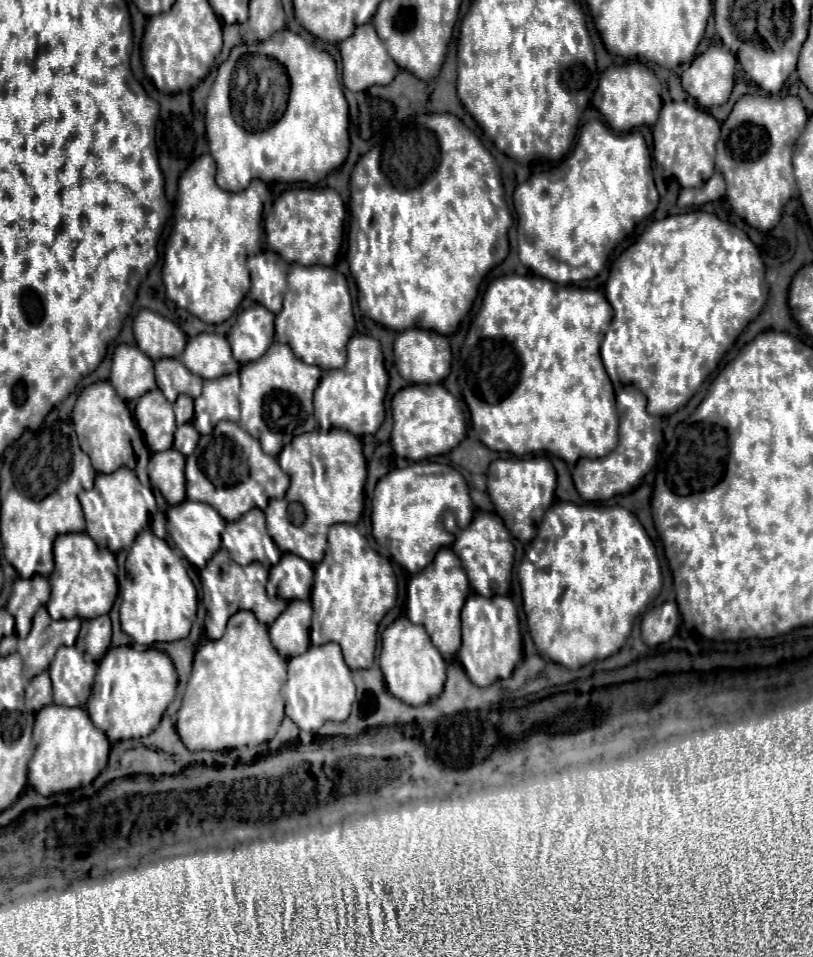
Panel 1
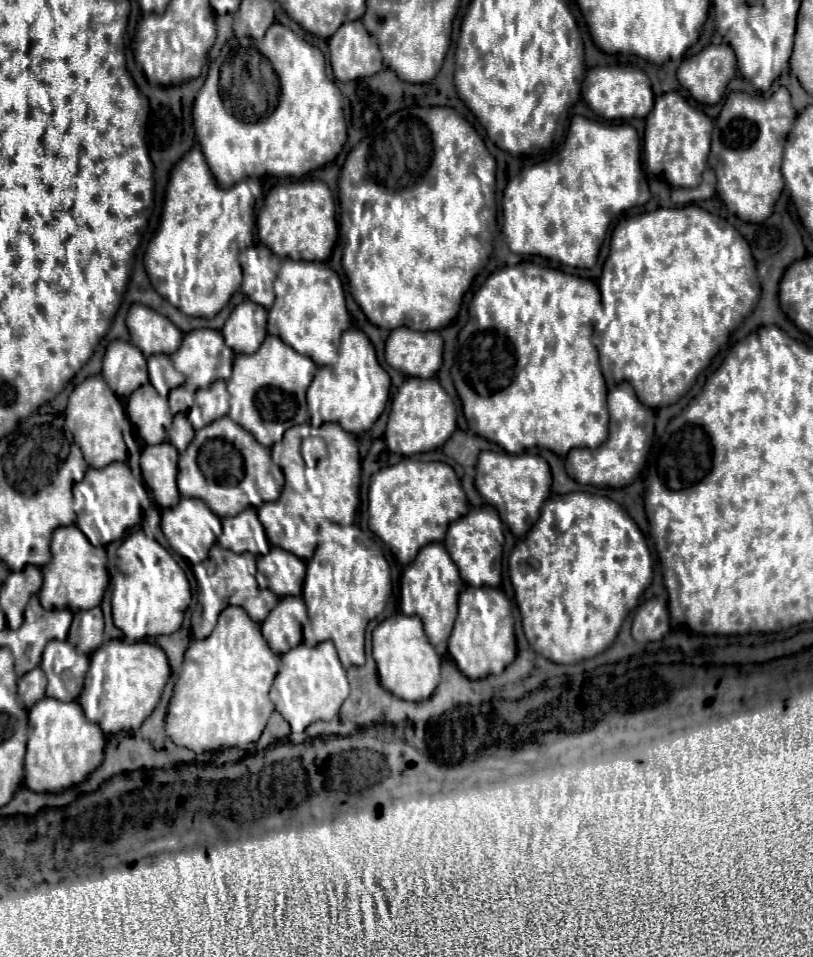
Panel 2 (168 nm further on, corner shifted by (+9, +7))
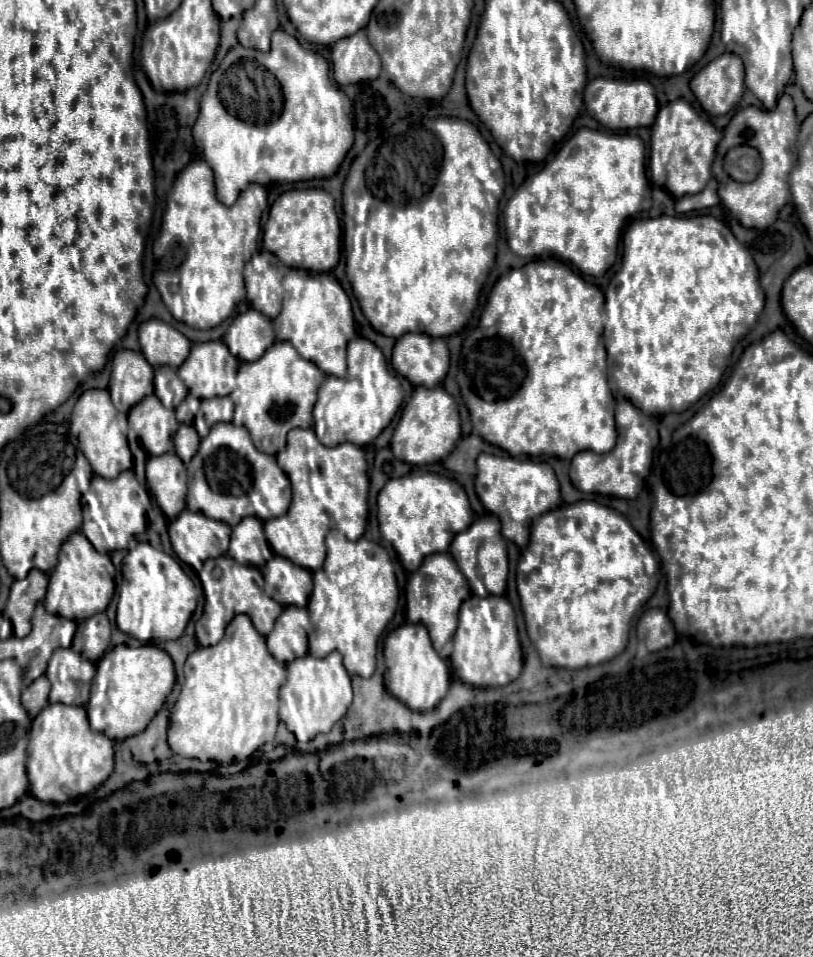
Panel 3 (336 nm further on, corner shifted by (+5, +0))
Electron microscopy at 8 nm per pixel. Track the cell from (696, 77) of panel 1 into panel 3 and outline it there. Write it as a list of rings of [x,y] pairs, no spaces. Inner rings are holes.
[[[723,53],[705,65],[689,83],[709,115],[725,115],[743,95],[743,61]]]

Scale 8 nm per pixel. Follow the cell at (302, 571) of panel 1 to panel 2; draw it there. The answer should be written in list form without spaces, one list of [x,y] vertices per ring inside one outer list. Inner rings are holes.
[[[271,548],[267,556],[257,558],[257,570],[267,576],[269,590],[277,596],[301,596],[306,562],[283,548]]]

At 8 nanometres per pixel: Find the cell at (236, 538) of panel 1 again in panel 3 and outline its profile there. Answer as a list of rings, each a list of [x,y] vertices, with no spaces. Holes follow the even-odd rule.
[[[245,517],[235,525],[227,555],[243,565],[265,565],[274,554],[265,539],[262,521],[257,517]]]

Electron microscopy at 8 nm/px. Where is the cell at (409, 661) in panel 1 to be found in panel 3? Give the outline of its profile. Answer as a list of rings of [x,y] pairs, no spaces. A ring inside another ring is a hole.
[[[405,623],[397,629],[393,629],[383,643],[383,655],[385,655],[385,681],[387,689],[393,697],[397,697],[401,703],[405,703],[413,711],[429,711],[433,709],[447,693],[451,683],[449,665],[445,659],[437,655],[433,649],[427,629],[417,623]]]

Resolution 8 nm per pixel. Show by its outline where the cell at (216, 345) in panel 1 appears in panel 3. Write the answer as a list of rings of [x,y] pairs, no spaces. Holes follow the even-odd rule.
[[[205,341],[205,343],[195,343],[191,347],[187,363],[183,363],[183,367],[177,369],[177,373],[193,397],[209,399],[231,393],[231,388],[236,385],[238,366],[239,360],[229,352],[223,341]]]

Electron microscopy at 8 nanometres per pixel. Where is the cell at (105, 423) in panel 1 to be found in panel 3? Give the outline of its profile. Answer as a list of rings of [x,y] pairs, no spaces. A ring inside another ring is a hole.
[[[89,389],[77,399],[71,415],[71,433],[77,435],[79,449],[87,457],[95,475],[105,479],[115,479],[115,475],[133,467],[133,455],[129,451],[127,437],[119,429],[117,409],[111,403],[107,389]]]

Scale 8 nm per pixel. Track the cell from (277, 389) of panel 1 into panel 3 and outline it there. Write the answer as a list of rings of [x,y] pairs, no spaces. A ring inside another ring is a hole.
[[[275,341],[257,361],[241,363],[237,387],[229,395],[235,403],[233,423],[251,431],[251,439],[259,451],[277,455],[285,447],[285,437],[291,429],[309,429],[313,425],[311,411],[323,379],[325,373],[321,373],[315,363],[305,361],[291,343]]]

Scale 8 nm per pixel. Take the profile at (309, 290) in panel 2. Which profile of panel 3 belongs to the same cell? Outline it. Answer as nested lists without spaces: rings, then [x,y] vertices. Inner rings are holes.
[[[291,269],[283,279],[283,309],[273,319],[273,327],[279,341],[289,341],[303,359],[315,363],[323,373],[335,375],[335,377],[345,375],[345,349],[347,349],[347,343],[355,337],[355,321],[353,321],[349,297],[331,273]]]

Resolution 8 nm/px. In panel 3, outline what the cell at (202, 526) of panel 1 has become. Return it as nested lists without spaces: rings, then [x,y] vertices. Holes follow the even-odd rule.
[[[183,509],[177,519],[169,523],[169,537],[175,555],[195,571],[201,571],[207,559],[227,553],[229,535],[231,527],[227,523],[189,509]]]

